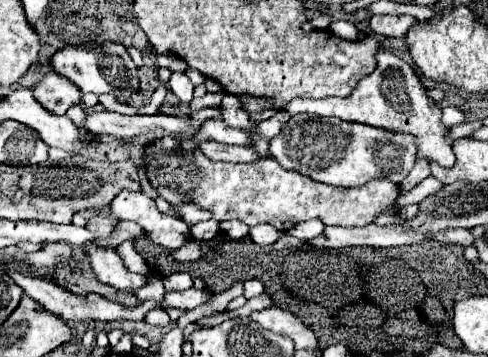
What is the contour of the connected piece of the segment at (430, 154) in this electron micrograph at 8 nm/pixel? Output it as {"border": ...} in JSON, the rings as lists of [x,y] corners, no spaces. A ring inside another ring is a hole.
{"border":[[[388,48],[378,50],[374,72],[364,76],[350,96],[322,99],[295,98],[286,104],[284,110],[290,116],[297,113],[316,114],[320,118],[334,116],[346,122],[362,122],[370,126],[410,132],[418,138],[418,156],[424,156],[430,162],[438,162],[444,168],[454,166],[452,142],[446,142],[448,128],[440,124],[438,104],[428,96],[428,88],[422,84],[420,74]]]}

